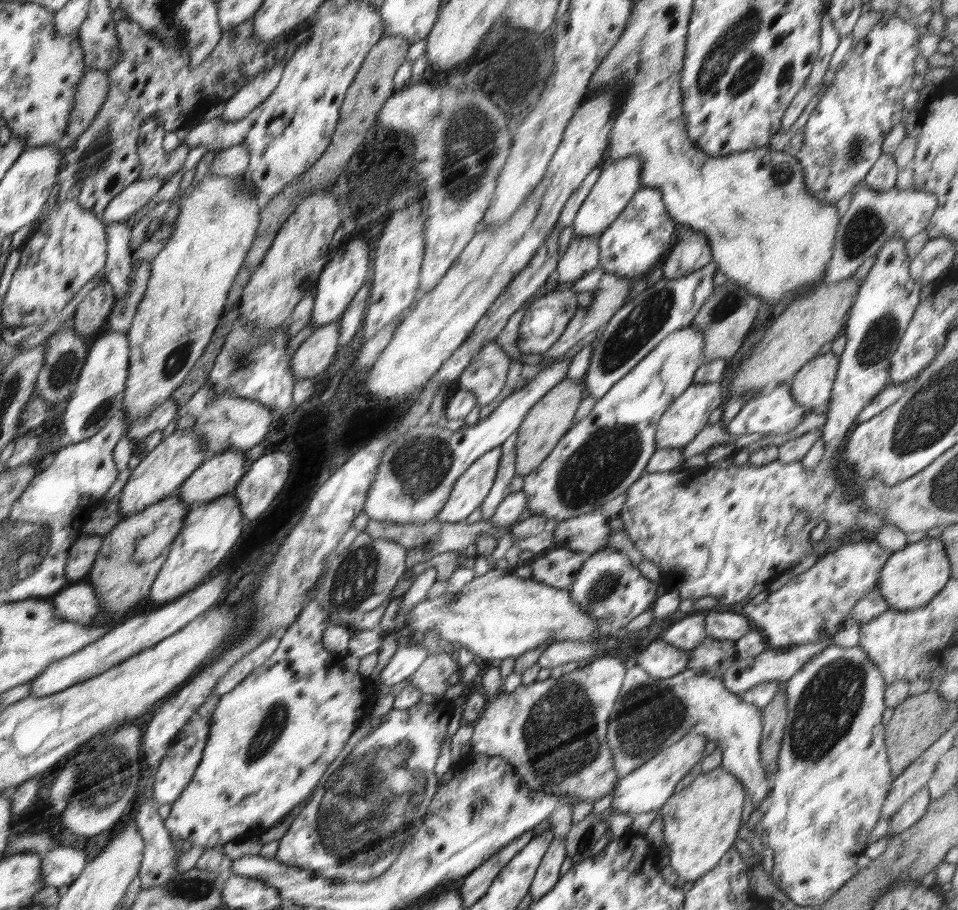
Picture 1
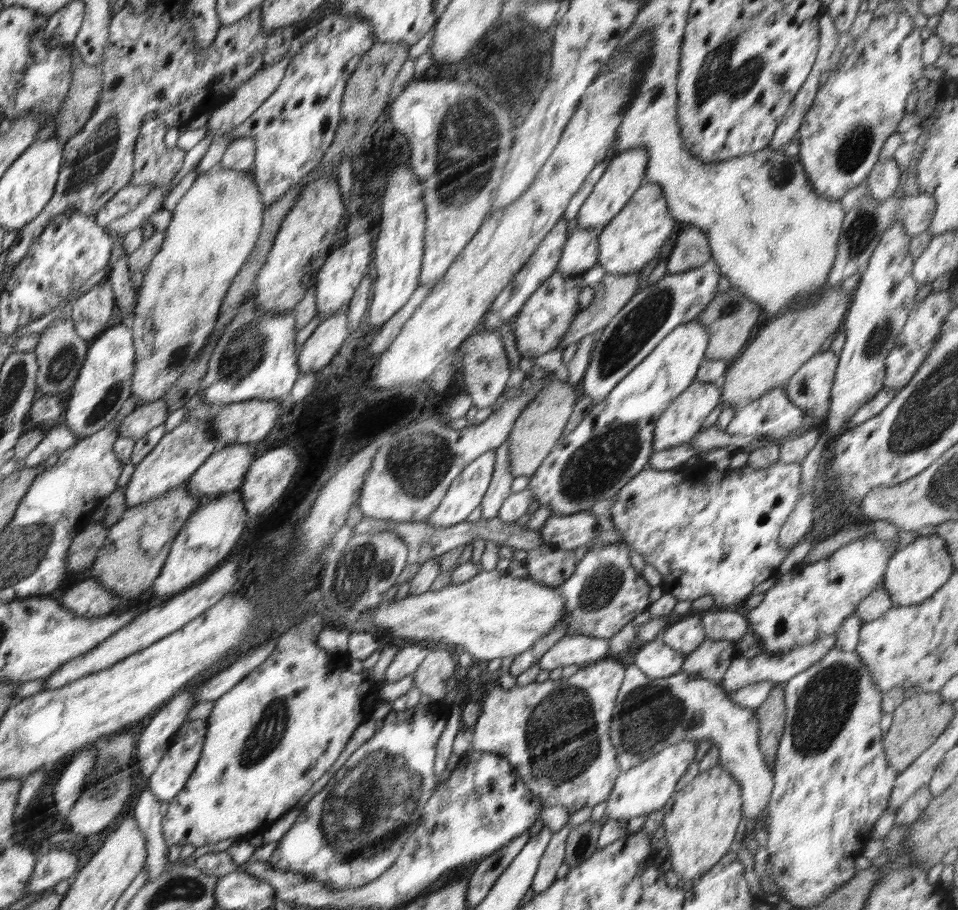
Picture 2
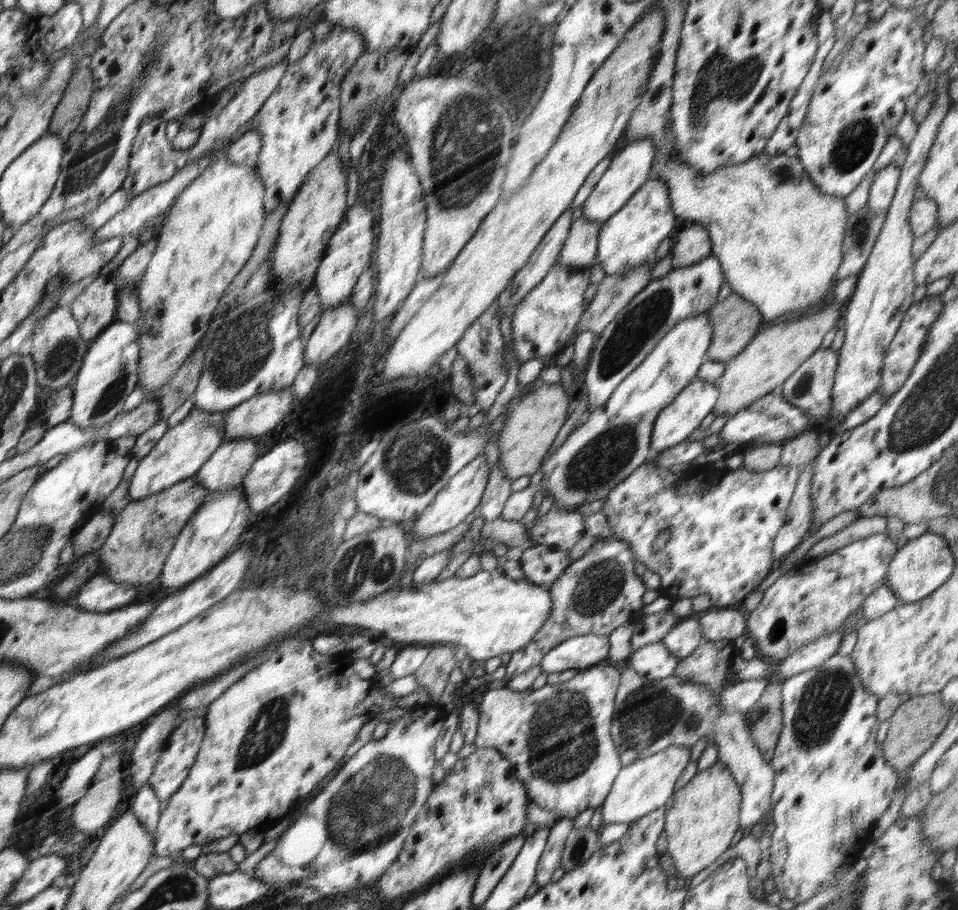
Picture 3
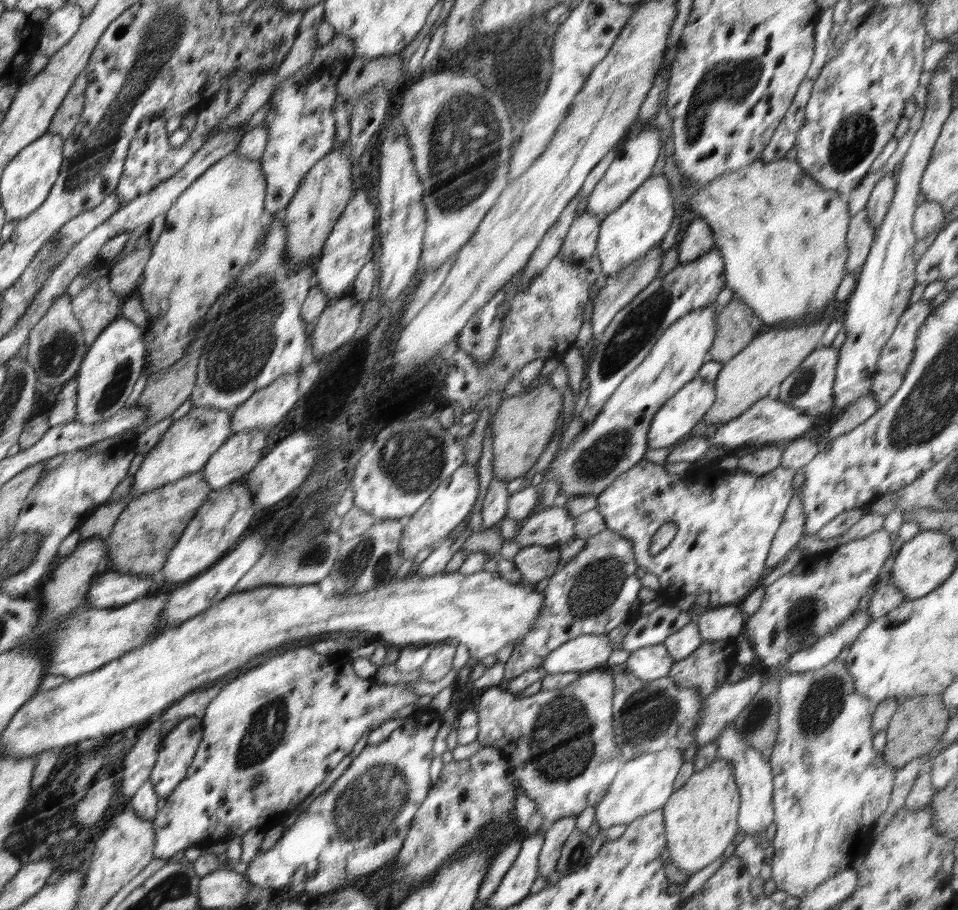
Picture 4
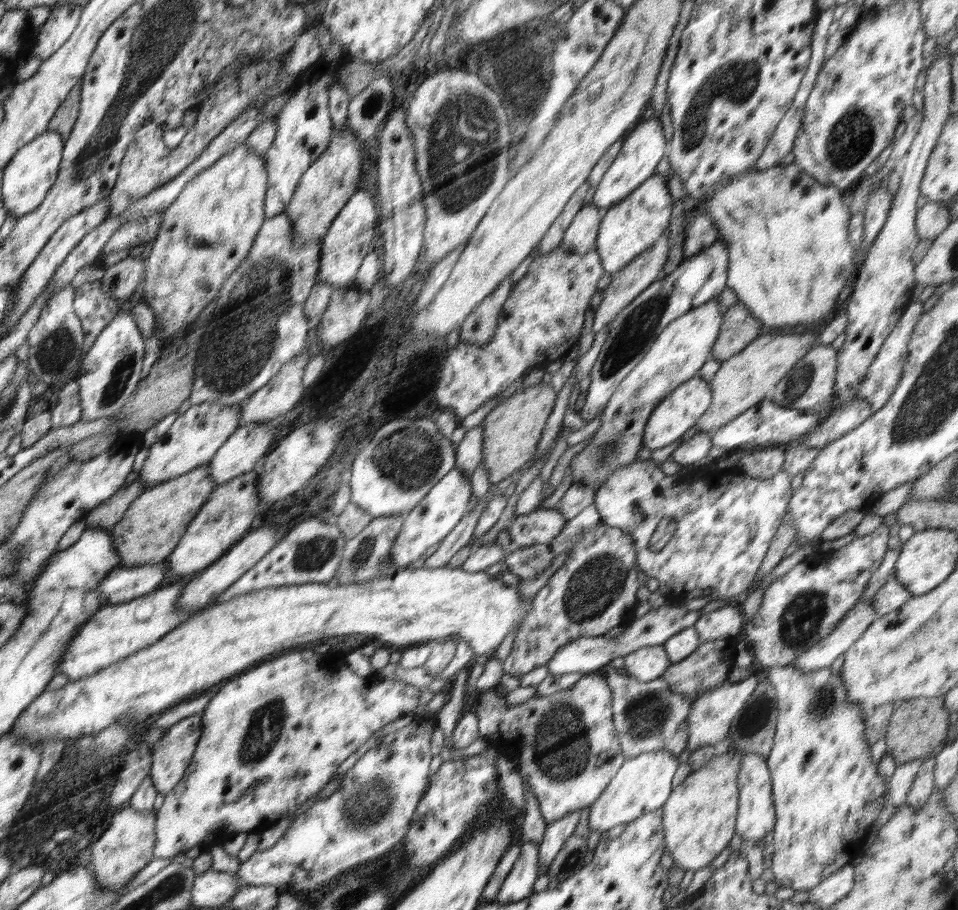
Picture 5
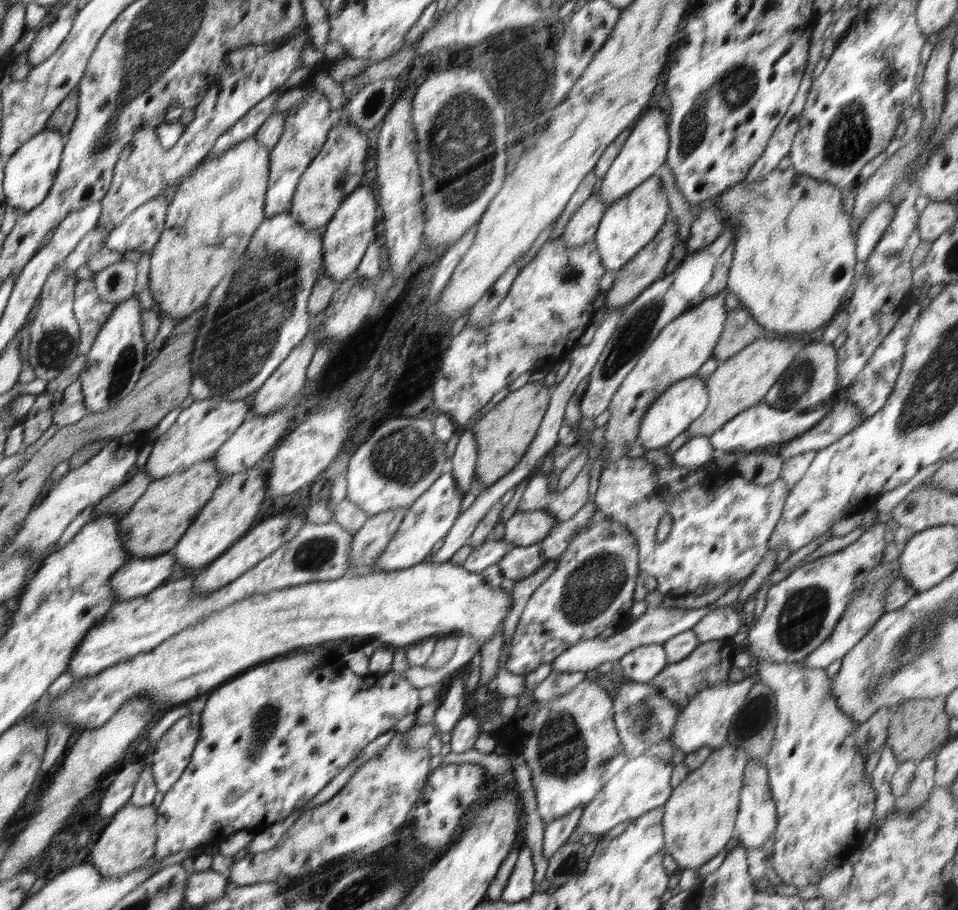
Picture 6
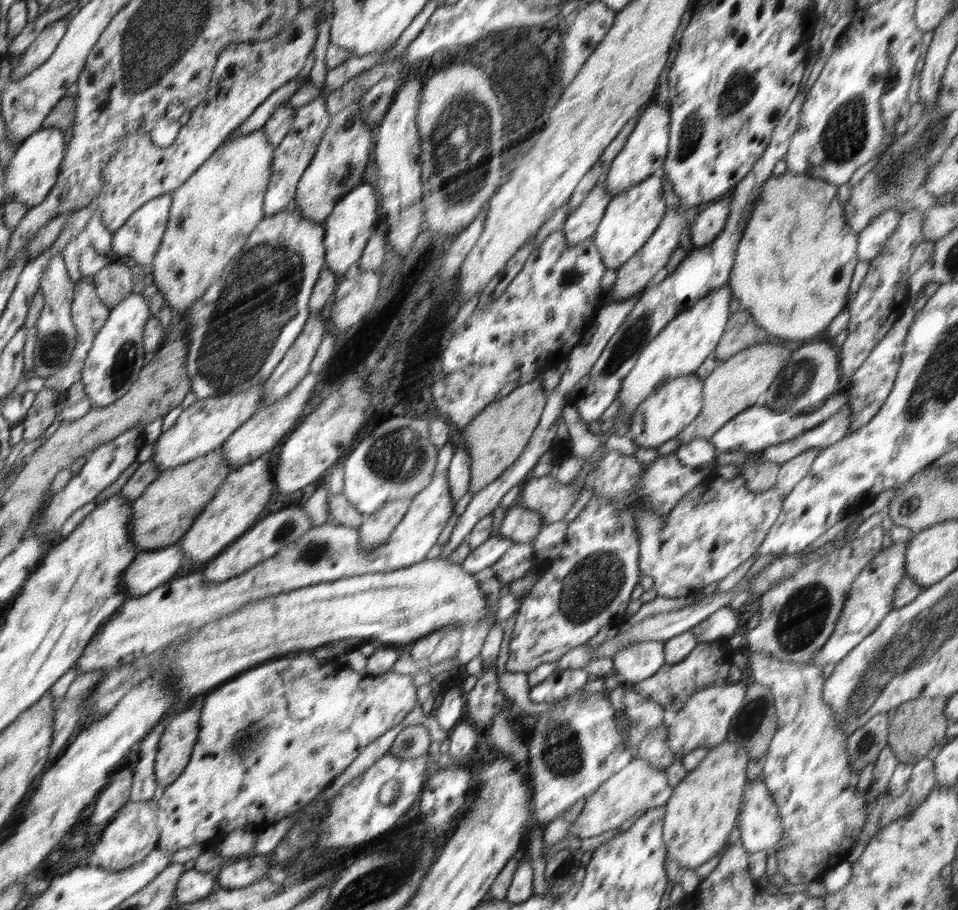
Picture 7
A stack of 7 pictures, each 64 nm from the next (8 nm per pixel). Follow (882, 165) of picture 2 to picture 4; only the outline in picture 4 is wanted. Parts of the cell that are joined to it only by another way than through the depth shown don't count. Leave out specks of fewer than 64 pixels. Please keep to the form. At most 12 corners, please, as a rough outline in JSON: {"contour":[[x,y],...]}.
{"contour":[[897,173],[880,179],[865,208],[877,229],[888,213],[895,194]]}

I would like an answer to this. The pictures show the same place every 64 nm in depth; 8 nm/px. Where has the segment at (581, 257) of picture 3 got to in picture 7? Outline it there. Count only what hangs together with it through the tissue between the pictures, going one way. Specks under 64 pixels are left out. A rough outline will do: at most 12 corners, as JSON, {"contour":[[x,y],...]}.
{"contour":[[601,183],[573,212],[562,232],[568,246],[591,239],[611,202]]}

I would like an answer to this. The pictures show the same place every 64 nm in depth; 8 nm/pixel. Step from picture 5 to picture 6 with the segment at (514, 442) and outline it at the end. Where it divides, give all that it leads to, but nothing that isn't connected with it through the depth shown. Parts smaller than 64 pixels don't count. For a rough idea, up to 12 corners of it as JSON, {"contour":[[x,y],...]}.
{"contour":[[544,380],[510,391],[468,428],[484,489],[526,456],[551,400]]}

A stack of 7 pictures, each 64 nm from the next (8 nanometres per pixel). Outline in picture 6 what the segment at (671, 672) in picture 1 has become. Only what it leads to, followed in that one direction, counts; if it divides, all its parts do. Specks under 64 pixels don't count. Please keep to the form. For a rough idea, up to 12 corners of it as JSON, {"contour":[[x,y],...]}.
{"contour":[[663,644],[634,647],[619,659],[628,681],[648,683],[664,671]]}

